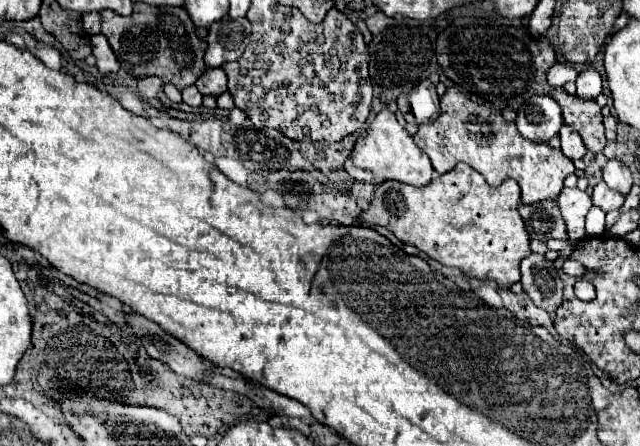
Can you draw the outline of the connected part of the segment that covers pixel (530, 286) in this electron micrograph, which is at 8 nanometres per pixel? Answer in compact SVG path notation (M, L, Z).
M531 253L521 261L521 285L537 307L545 309L547 313L555 313L559 309L563 301L563 283L553 263L547 261L545 255Z

